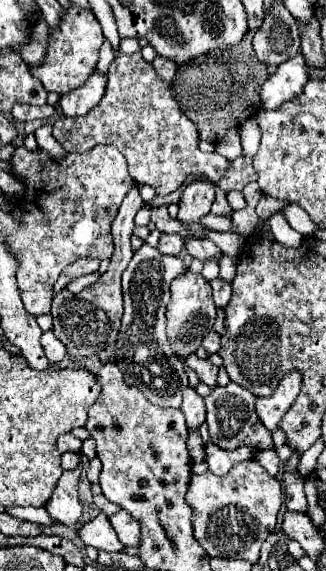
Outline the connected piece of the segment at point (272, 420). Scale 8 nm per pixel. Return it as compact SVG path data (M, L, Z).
M288 373L284 375L282 383L276 387L276 391L270 397L258 397L256 399L256 413L260 415L260 421L266 429L274 431L278 429L280 419L292 407L299 395L302 382L300 373Z

